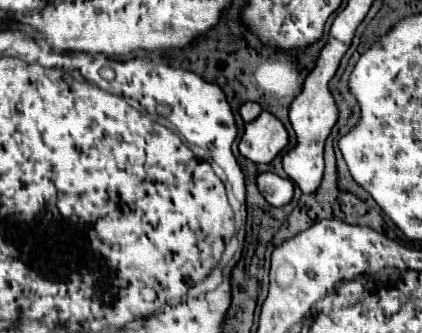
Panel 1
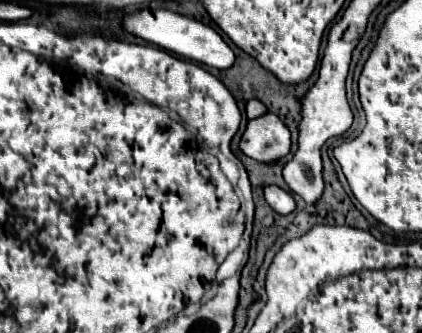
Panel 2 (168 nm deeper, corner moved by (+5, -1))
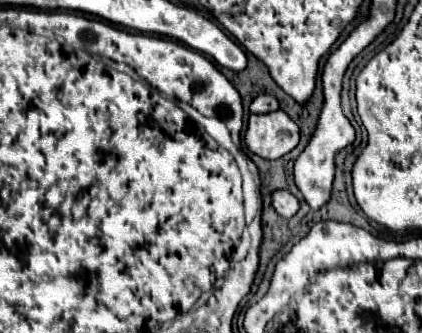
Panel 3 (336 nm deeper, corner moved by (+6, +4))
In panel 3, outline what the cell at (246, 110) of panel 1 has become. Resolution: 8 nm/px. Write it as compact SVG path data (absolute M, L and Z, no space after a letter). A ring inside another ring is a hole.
M259 95L251 103L251 113L271 113L279 109L279 101L273 95Z

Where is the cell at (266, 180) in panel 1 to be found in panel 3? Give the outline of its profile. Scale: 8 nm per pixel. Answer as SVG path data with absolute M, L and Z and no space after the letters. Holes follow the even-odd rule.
M279 189L273 193L273 207L281 217L291 219L299 211L299 201L289 191Z

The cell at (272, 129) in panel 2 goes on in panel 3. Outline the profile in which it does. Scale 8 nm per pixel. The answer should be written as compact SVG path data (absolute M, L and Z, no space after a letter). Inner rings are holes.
M285 111L251 115L245 133L249 151L263 159L281 159L299 143L299 127Z

